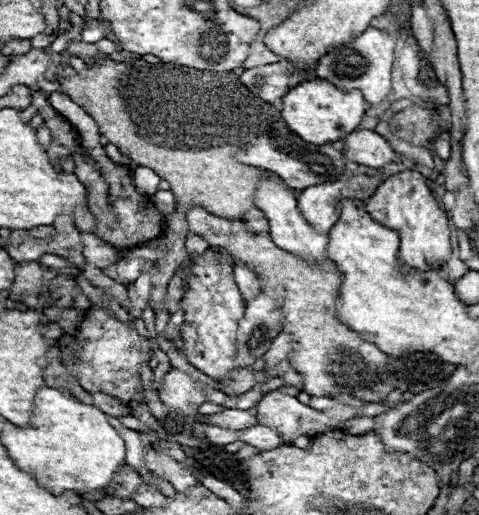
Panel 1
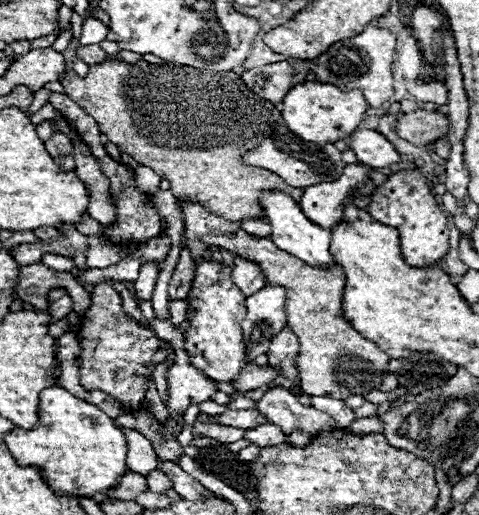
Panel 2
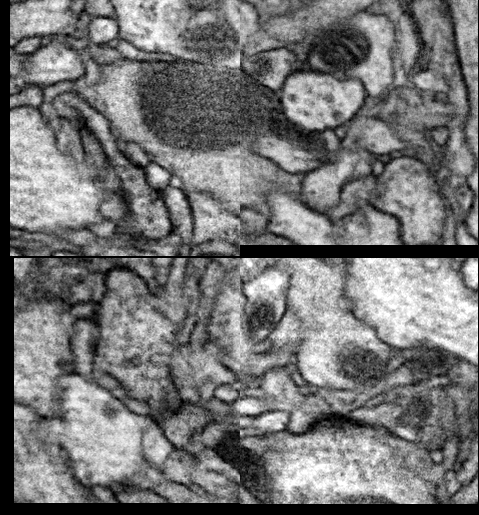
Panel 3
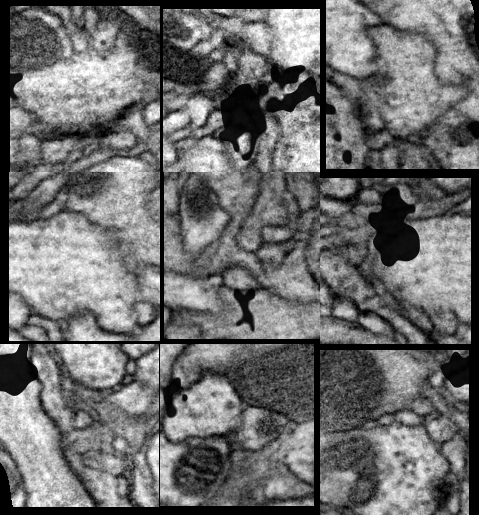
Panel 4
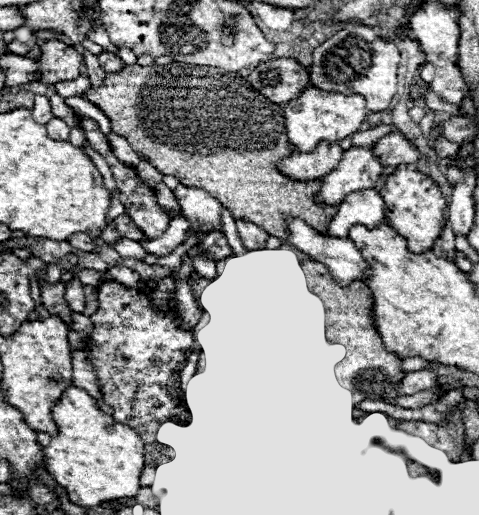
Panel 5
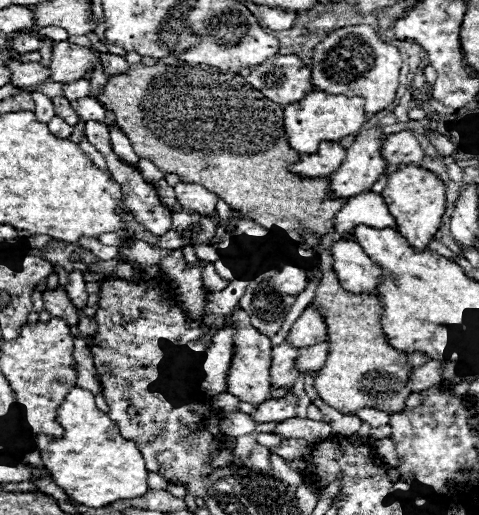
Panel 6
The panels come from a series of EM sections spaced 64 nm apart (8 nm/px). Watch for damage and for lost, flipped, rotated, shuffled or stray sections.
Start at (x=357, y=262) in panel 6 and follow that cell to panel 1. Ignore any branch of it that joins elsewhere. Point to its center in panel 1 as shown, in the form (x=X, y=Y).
(x=287, y=227)

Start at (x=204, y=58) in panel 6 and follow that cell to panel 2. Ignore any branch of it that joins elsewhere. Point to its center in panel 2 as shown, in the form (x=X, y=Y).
(x=159, y=4)

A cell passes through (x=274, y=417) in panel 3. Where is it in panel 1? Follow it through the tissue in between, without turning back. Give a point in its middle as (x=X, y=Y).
(x=265, y=439)

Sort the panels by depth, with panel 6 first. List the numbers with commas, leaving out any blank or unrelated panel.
6, 5, 4, 3, 2, 1

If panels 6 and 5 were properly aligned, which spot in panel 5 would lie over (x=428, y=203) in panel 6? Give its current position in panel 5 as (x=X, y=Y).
(x=428, y=203)

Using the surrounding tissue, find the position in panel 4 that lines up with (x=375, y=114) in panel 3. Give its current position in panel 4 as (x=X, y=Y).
(x=151, y=417)

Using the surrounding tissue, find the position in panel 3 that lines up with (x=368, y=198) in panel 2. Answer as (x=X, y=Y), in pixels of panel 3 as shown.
(x=366, y=185)

